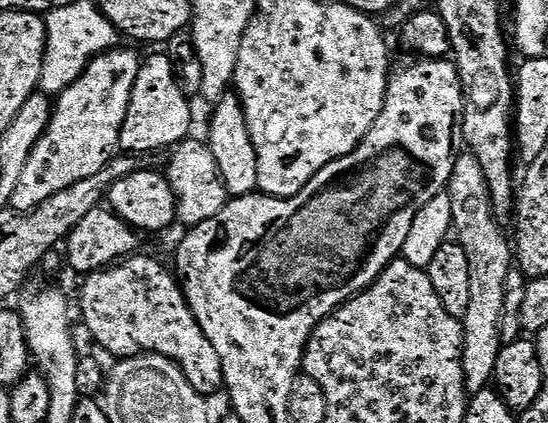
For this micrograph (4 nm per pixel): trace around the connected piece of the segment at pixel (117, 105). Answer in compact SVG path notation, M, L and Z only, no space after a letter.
M116 47L96 57L80 79L71 87L64 89L62 95L58 97L59 106L55 110L55 120L53 116L47 133L39 141L38 147L31 152L31 158L23 171L21 188L24 193L27 191L28 198L33 202L32 205L44 204L58 192L97 174L107 167L120 151L119 139L122 141L125 136L125 125L131 115L135 83L141 67L141 56L123 47Z

